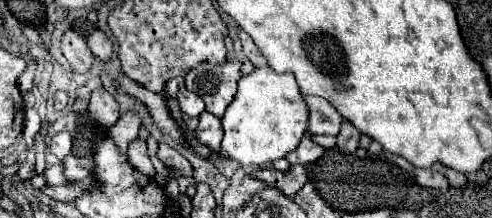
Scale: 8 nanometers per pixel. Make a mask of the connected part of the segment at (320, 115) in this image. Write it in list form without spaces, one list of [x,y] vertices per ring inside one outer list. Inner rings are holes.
[[[304,97],[304,103],[308,105],[308,133],[314,135],[338,135],[342,117],[340,113],[330,105],[330,101],[322,97]]]

